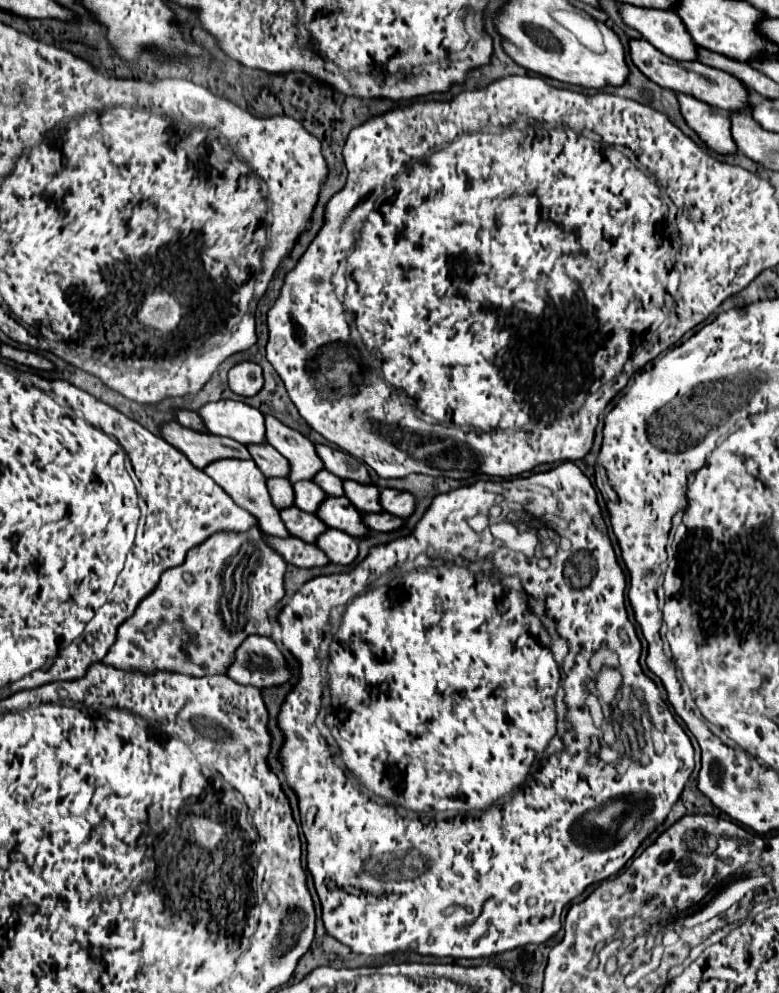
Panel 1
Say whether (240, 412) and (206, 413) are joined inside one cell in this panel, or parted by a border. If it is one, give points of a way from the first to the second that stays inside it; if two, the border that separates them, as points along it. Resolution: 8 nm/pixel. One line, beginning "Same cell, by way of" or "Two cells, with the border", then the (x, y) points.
Same cell, by way of (215, 418)

